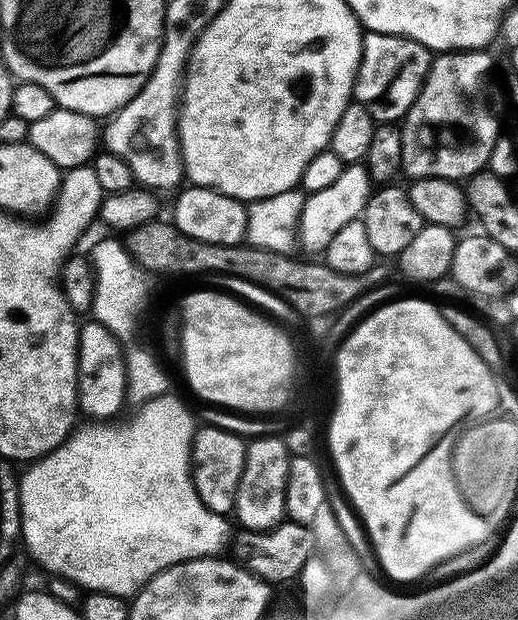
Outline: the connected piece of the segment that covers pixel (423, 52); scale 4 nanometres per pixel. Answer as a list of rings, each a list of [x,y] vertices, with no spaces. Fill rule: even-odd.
[[[365,32],[363,39],[364,50],[360,52],[360,69],[356,72],[355,100],[360,103],[373,103],[372,101],[382,100],[388,93],[393,115],[396,119],[403,118],[428,78],[428,69],[434,60],[433,54],[425,45],[408,37]]]

